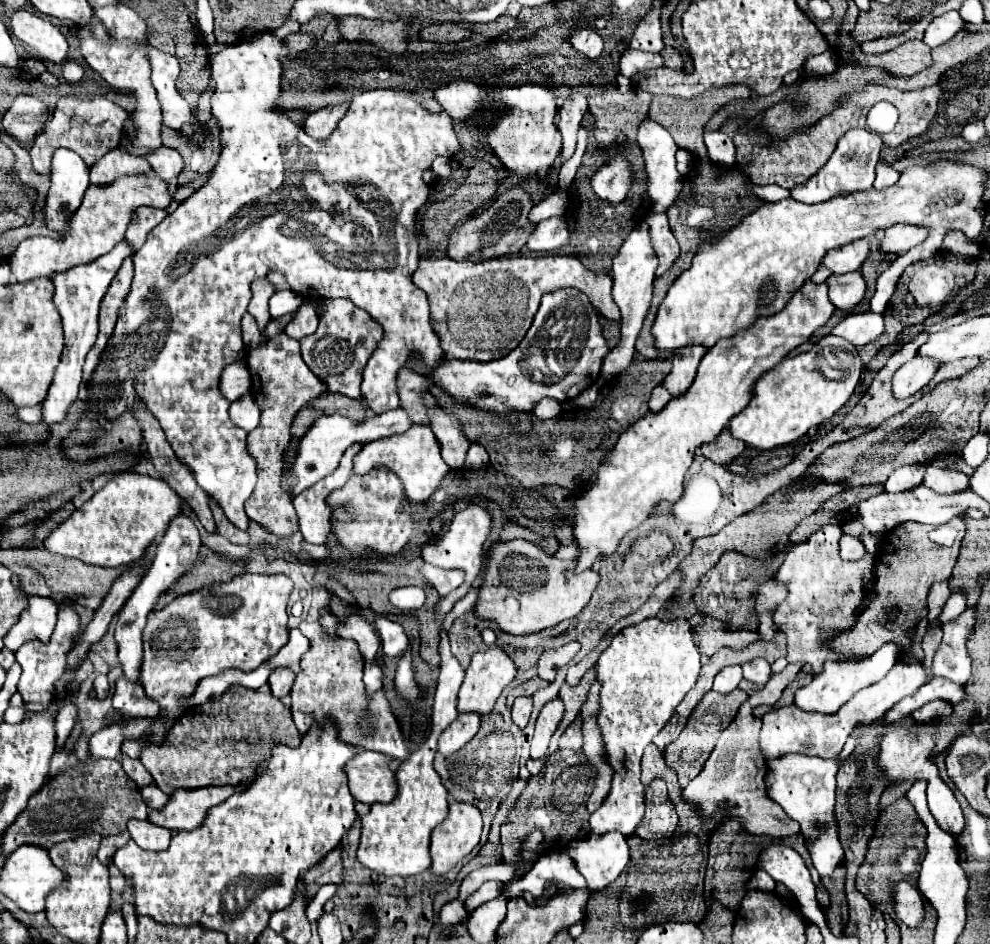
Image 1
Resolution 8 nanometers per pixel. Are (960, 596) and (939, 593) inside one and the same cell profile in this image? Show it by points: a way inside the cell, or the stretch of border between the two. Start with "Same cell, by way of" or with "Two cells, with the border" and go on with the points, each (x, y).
Two cells, with the border (940, 625), (939, 618), (942, 614), (942, 611), (944, 610), (946, 601), (948, 600), (951, 591)

